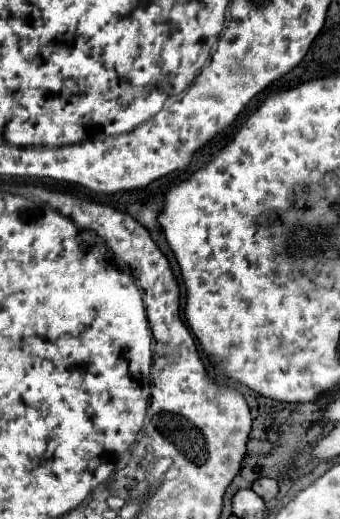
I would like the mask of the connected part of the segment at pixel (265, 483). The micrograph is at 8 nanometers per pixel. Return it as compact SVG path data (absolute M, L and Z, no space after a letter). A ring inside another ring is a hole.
M259 478L259 480L253 482L251 488L253 488L253 492L259 494L265 502L273 500L273 498L277 496L277 492L279 492L279 488L277 488L277 480L273 480L273 478Z

